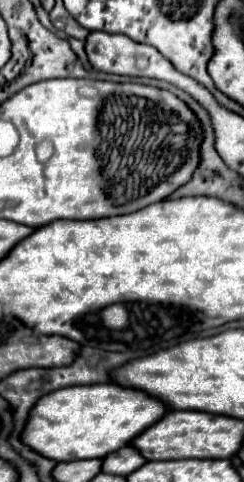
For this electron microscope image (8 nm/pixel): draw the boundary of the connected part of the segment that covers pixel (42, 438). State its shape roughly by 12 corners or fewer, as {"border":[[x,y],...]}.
{"border":[[63,388],[23,442],[57,462],[103,458],[167,414],[139,388]]}

